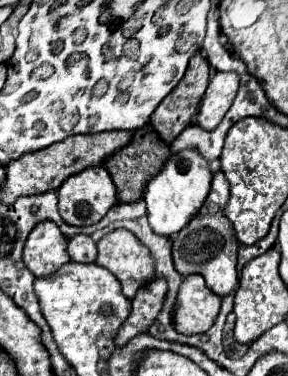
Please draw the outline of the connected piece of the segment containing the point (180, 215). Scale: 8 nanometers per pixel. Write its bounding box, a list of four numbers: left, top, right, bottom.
[143,150,213,238]

